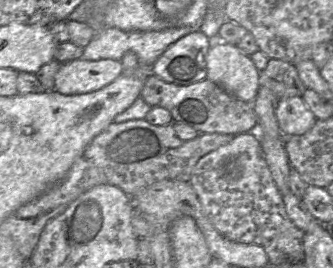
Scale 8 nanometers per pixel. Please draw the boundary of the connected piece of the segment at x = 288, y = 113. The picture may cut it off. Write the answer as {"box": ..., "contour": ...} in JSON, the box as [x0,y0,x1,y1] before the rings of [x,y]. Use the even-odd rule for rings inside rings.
{"box":[275,96,317,136],"contour":[[[301,96],[279,100],[275,114],[284,136],[305,134],[317,120]]]}

